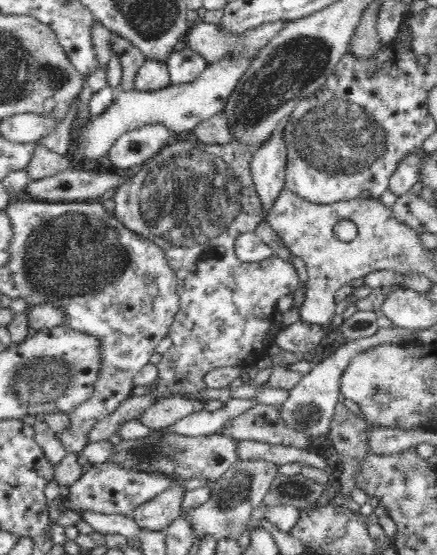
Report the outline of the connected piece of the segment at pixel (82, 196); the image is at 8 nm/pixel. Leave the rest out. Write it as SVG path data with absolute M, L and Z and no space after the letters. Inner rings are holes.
M63 170L55 176L33 180L25 192L35 200L43 201L93 201L108 190L121 187L125 178L119 172L105 170Z

